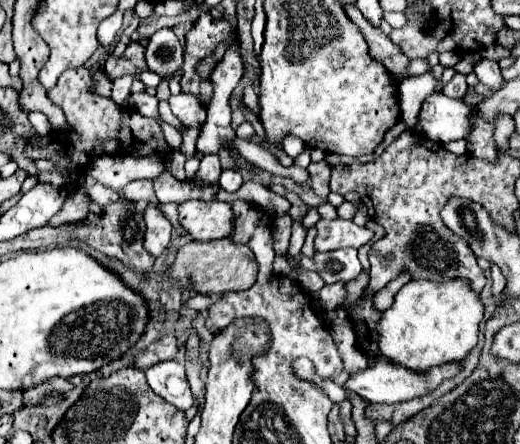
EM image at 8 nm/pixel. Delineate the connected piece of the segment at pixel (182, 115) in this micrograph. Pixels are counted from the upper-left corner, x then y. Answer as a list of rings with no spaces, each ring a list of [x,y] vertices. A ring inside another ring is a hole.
[[[171,95],[168,104],[184,127],[202,129],[202,125],[206,123],[206,105],[196,95]]]

